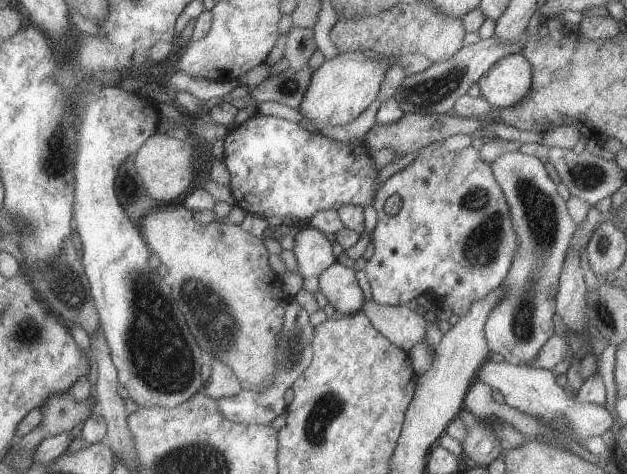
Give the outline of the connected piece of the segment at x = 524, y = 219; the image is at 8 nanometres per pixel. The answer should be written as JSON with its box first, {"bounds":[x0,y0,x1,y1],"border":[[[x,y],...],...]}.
{"bounds":[484,150,577,366],"border":[[[518,150],[503,152],[489,167],[495,182],[503,191],[509,207],[511,225],[517,235],[517,251],[503,279],[501,301],[491,309],[484,325],[490,354],[503,356],[513,366],[529,366],[545,341],[554,335],[555,293],[569,241],[577,229],[559,197],[556,186],[547,176],[543,163]]]}

